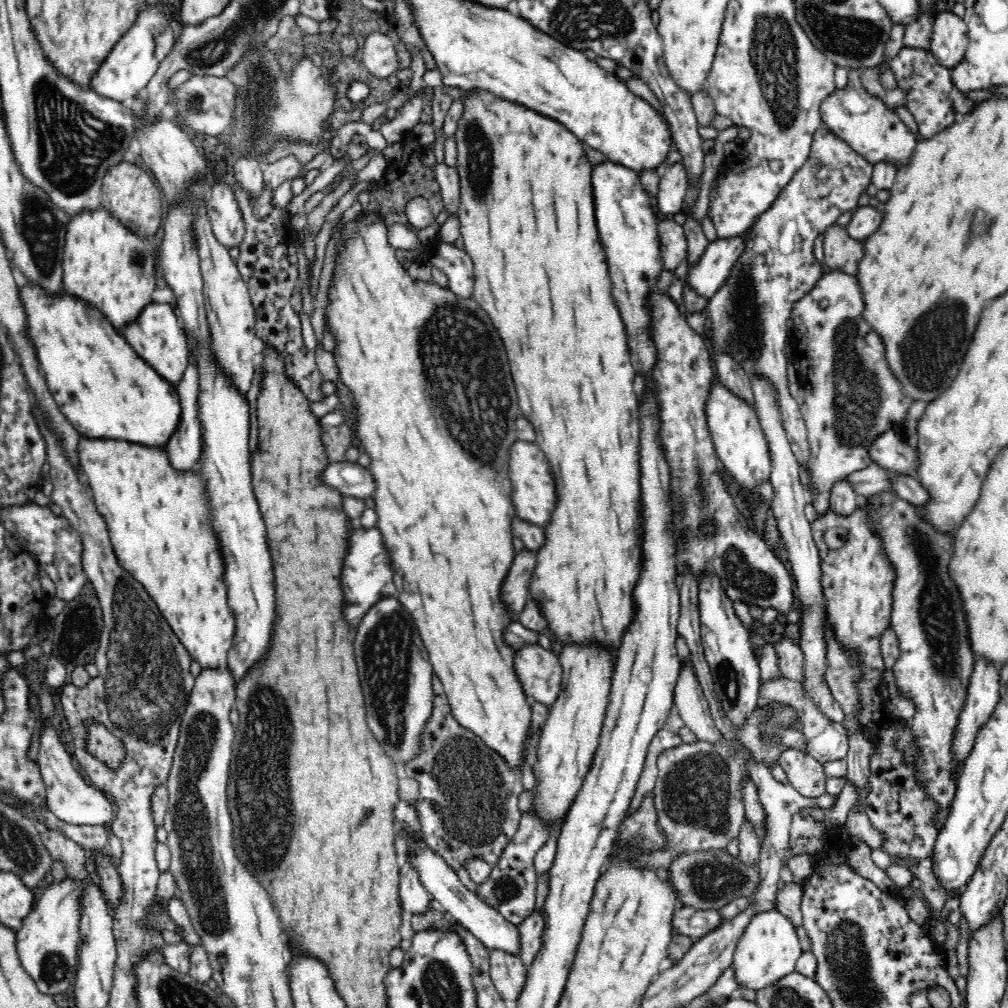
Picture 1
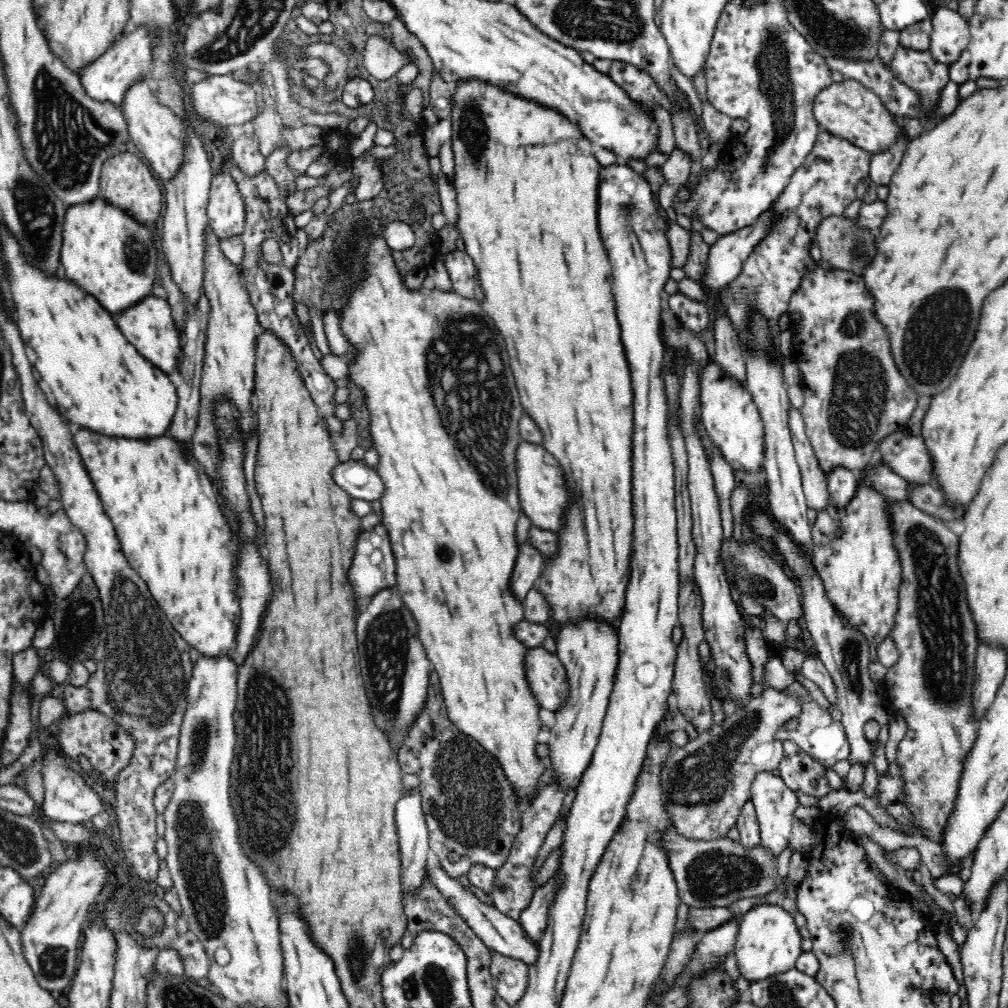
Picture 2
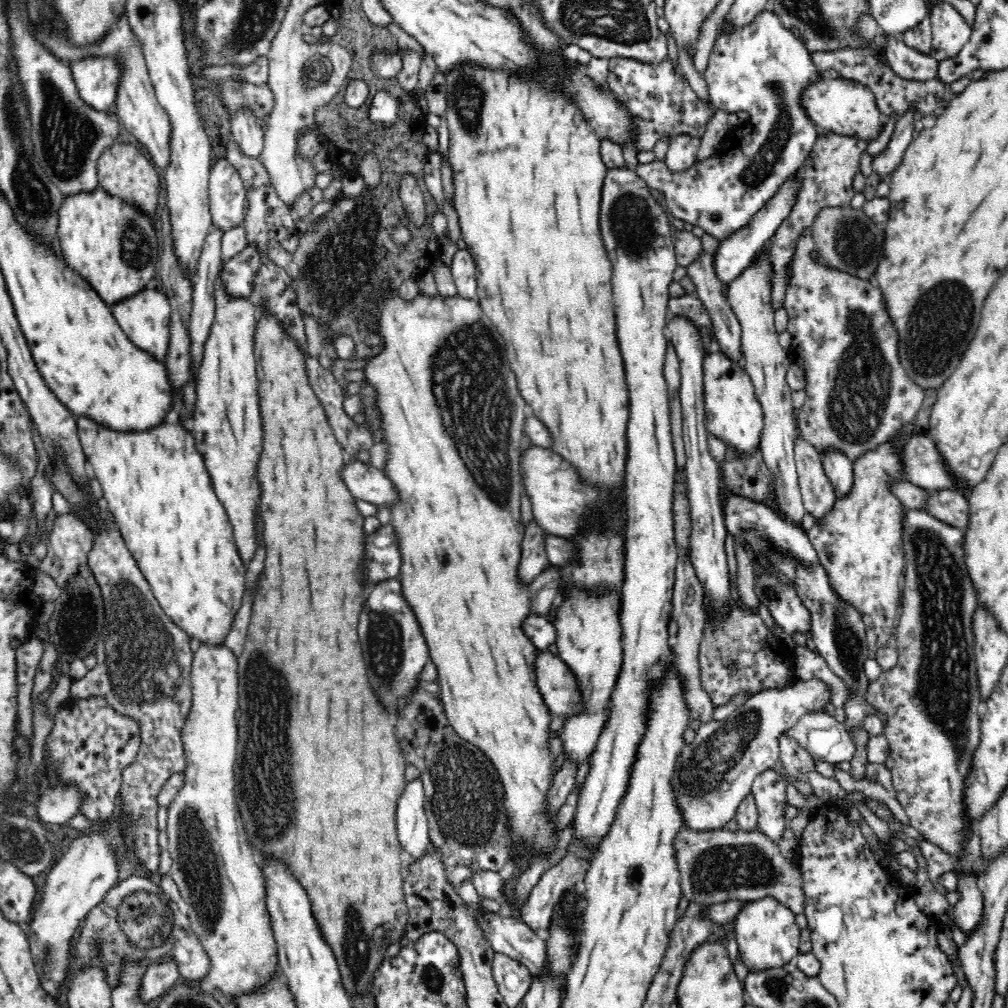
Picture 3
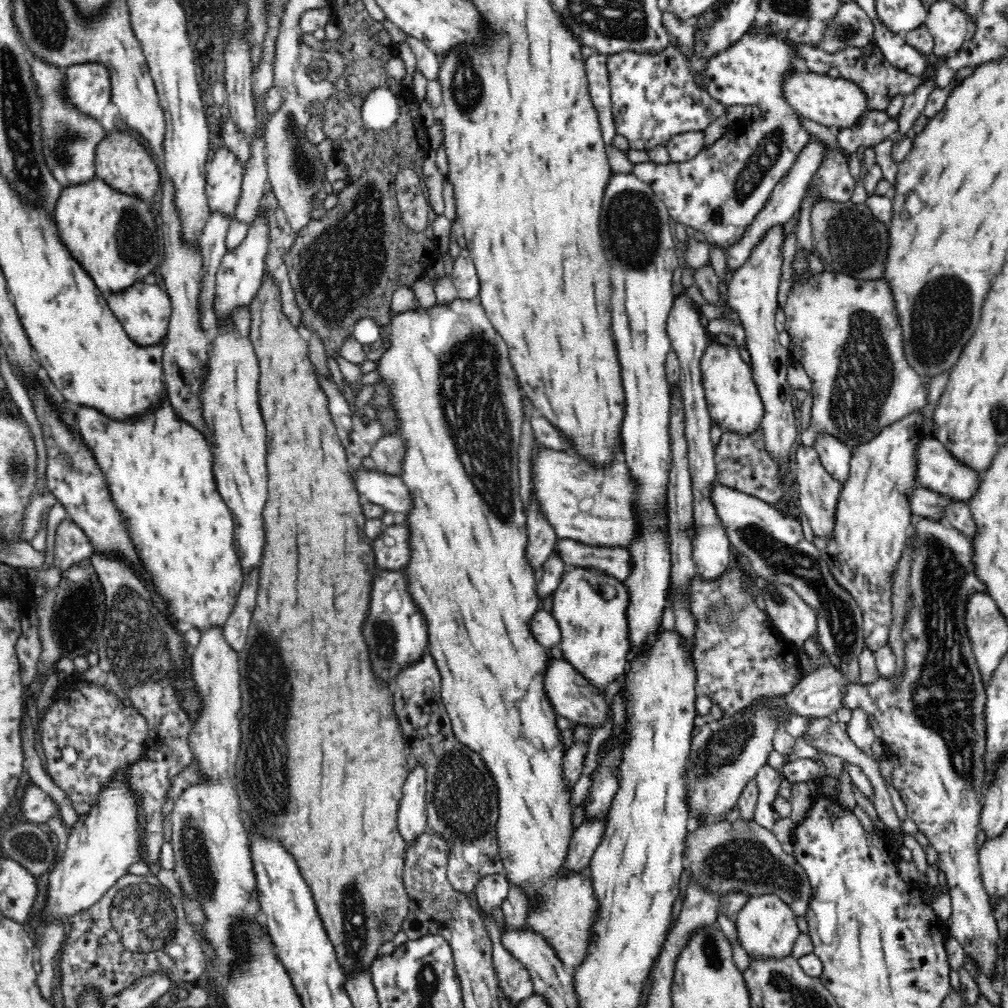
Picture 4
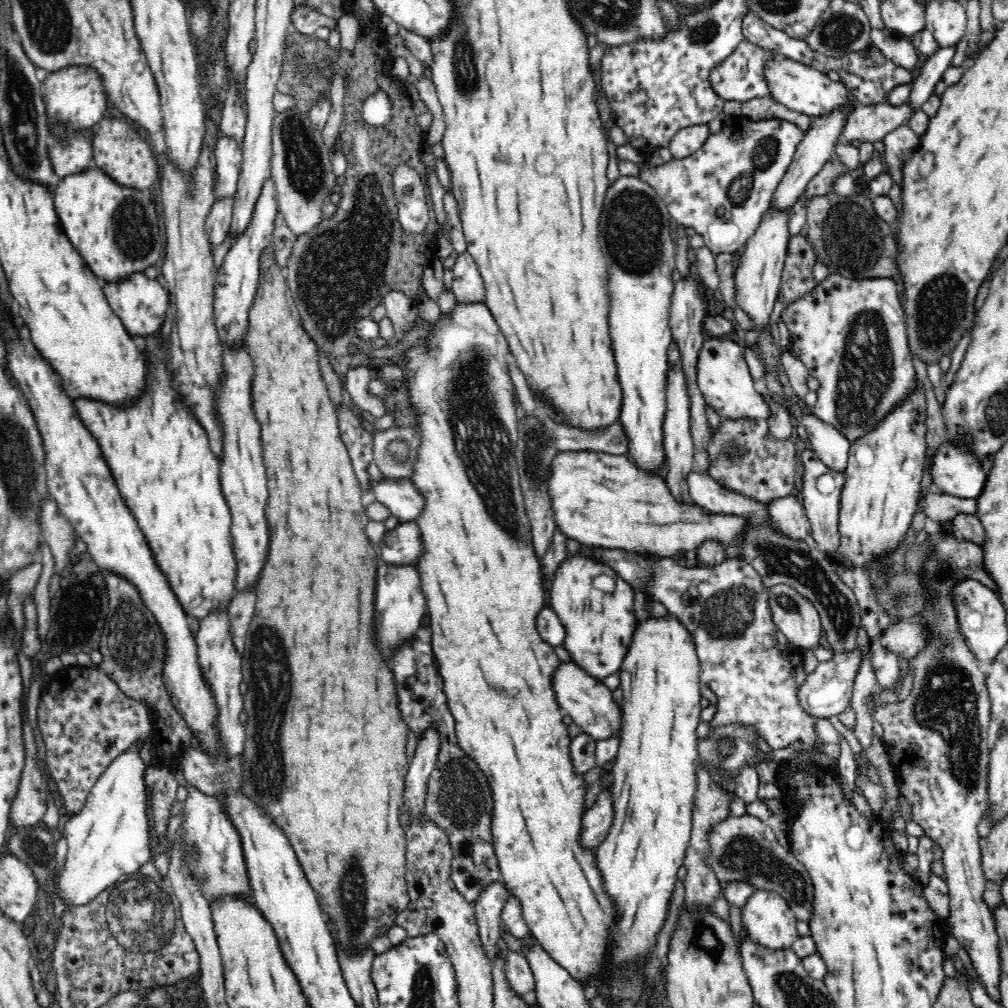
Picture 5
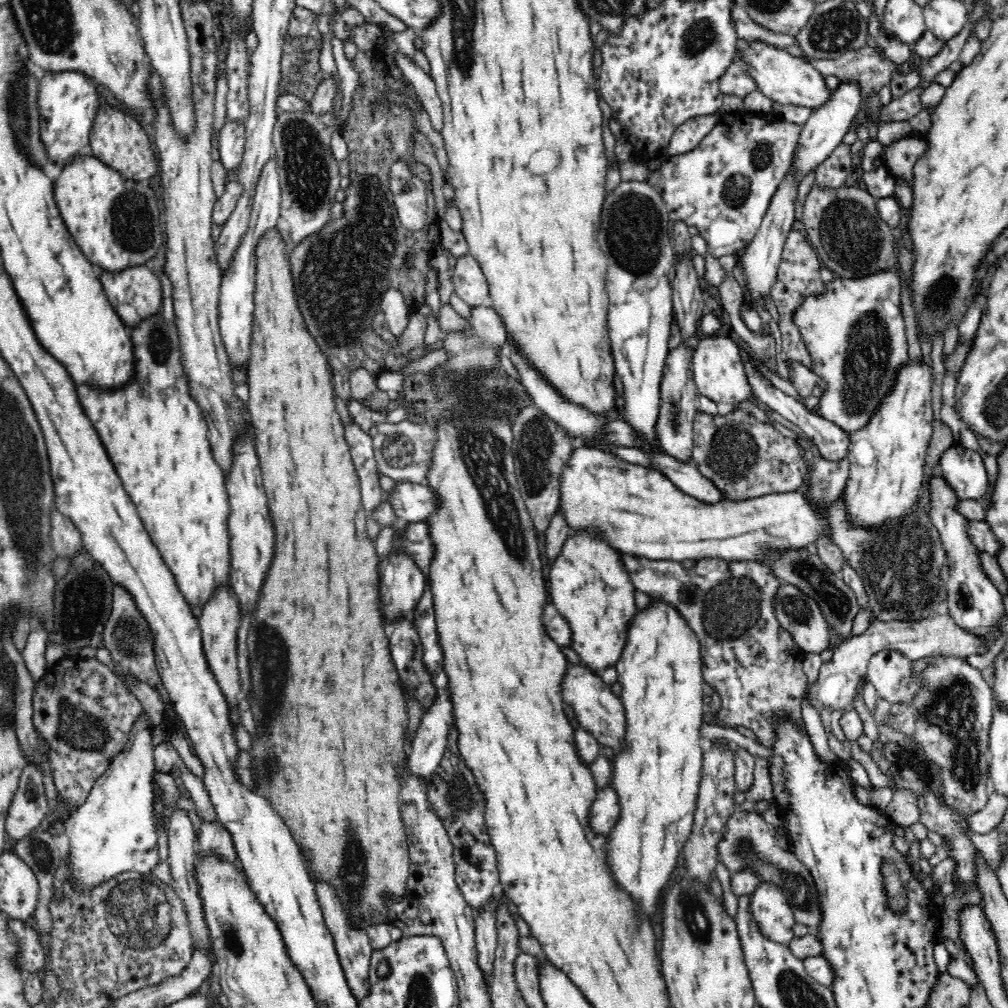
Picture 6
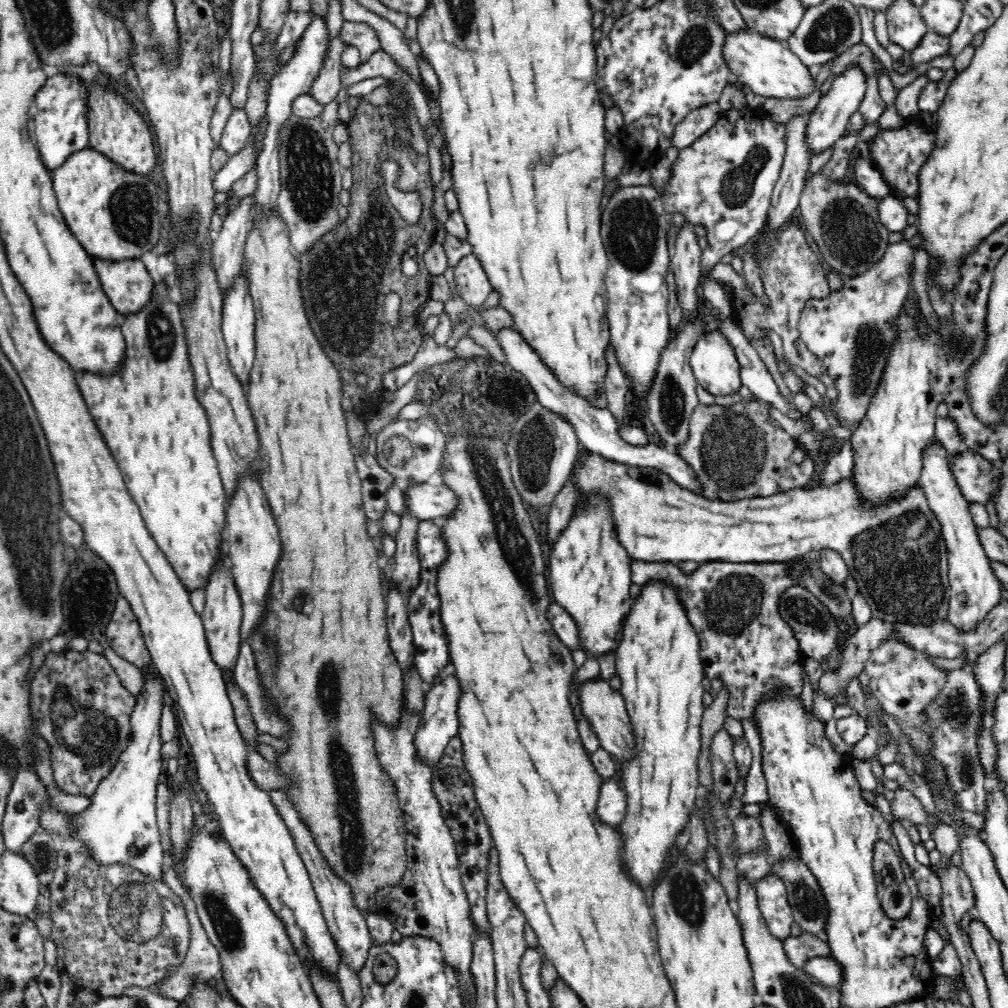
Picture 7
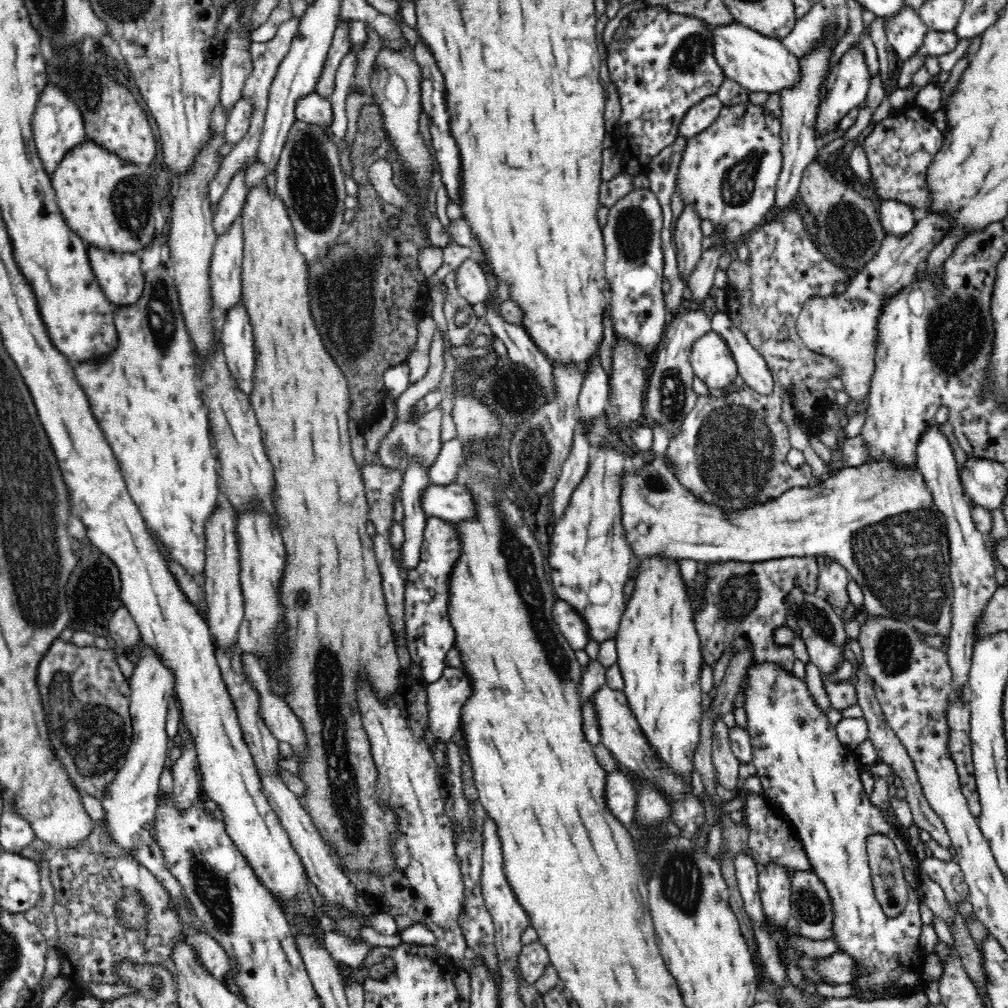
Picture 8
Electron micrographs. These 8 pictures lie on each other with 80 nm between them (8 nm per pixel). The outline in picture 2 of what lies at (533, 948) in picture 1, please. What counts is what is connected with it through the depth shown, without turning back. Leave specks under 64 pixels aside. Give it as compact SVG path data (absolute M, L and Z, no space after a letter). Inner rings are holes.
M552 877L549 882L535 890L529 905L519 914L519 923L530 943L538 946L544 936L548 920L548 908L552 904L556 892L556 879Z

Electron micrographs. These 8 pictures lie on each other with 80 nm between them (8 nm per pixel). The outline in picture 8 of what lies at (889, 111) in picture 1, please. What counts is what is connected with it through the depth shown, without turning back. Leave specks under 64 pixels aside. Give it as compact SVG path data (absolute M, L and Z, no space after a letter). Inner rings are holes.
M740 23L710 26L713 31L716 60L727 78L735 80L745 90L780 94L784 89L799 85L801 68L799 58L788 51L781 39L770 38Z

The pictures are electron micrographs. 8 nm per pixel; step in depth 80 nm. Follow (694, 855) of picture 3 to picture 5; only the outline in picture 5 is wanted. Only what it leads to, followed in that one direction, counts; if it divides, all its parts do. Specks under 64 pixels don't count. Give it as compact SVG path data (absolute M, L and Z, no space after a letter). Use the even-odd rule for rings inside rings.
M748 814L728 817L712 826L706 839L708 850L703 862L715 872L720 886L731 882L748 882L755 891L776 891L790 903L798 921L810 920L814 900L812 879L802 862L799 862L790 850L780 845L769 824Z

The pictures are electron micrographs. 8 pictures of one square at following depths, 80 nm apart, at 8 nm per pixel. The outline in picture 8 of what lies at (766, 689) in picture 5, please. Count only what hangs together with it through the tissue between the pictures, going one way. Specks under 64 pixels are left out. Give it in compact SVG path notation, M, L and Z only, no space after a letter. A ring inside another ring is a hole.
M786 557L751 563L698 563L698 568L694 590L686 585L686 591L690 601L698 602L698 606L692 609L692 618L703 650L703 664L713 670L726 650L731 652L730 660L738 651L750 651L750 664L746 666L746 672L738 686L738 694L732 704L732 712L737 708L745 710L745 692L749 687L748 673L755 664L772 663L778 669L794 675L796 656L792 651L791 642L778 644L774 633L780 627L792 625L786 618L784 600L793 587L800 587L804 592L816 593L818 564L814 557Z

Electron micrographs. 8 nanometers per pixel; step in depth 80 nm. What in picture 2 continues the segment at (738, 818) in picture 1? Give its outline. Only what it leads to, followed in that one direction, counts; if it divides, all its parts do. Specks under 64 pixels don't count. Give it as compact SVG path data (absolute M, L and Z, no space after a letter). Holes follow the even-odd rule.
M770 687L765 689L761 696L754 697L745 709L738 709L729 715L722 726L712 725L708 734L699 735L682 748L672 748L668 759L661 765L660 775L660 789L663 793L664 809L670 821L670 830L692 841L715 841L727 837L728 832L736 827L740 811L751 799L754 776L779 768L784 748L775 735L783 730L786 720L798 717L799 712L800 703L794 697Z

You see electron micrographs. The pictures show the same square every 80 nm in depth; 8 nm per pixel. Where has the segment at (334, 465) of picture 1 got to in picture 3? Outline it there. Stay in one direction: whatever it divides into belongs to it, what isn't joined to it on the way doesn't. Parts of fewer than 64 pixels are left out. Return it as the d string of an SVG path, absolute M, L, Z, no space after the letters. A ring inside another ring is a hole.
M347 460L340 470L340 479L355 499L387 507L396 500L392 481L384 475L382 469L370 463Z

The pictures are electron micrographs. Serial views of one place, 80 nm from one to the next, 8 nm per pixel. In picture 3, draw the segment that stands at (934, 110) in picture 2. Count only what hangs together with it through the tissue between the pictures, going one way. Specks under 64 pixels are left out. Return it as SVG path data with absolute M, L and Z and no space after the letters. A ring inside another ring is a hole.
M893 36L889 43L884 54L888 65L898 77L920 82L939 79L939 62L935 58L906 46L904 41L898 41Z

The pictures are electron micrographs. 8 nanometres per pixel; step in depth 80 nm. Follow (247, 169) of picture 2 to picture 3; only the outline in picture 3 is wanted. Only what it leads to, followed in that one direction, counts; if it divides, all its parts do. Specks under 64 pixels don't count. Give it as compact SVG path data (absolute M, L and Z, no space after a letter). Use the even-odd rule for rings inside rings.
M240 111L230 121L231 136L238 147L238 151L246 157L260 159L264 146L262 128L258 125L258 118L250 111Z

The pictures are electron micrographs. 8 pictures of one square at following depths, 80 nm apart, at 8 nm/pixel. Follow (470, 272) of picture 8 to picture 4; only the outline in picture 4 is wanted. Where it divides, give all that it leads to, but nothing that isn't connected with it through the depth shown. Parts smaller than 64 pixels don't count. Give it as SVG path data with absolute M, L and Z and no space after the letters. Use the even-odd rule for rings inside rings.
M467 248L460 251L460 255L454 260L452 281L457 289L458 297L464 300L477 300L480 291L480 282L477 270Z

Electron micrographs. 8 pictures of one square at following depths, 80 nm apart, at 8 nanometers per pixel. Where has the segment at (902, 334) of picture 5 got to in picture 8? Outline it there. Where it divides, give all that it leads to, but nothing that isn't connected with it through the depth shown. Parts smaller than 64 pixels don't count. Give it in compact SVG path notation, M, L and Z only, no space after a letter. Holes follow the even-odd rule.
M936 213L921 215L915 227L900 238L885 237L879 254L868 262L858 273L850 276L846 291L843 294L832 294L828 297L810 297L797 317L797 329L804 344L815 353L828 357L836 363L836 376L842 381L844 391L849 397L847 404L862 404L870 394L874 378L879 341L880 316L884 314L887 302L915 281L917 267L928 259L934 246L940 244L944 230L948 228L948 219Z

